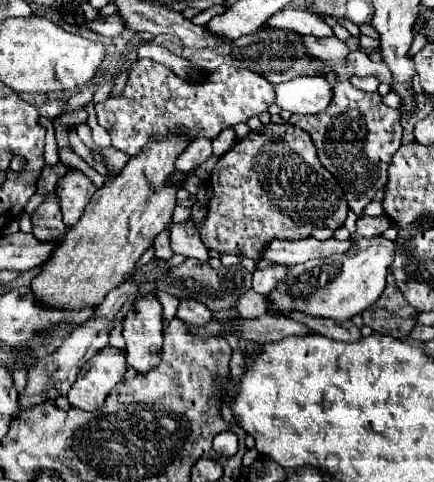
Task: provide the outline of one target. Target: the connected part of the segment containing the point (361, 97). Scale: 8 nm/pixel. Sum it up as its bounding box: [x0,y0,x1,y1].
[288,82,402,218]

